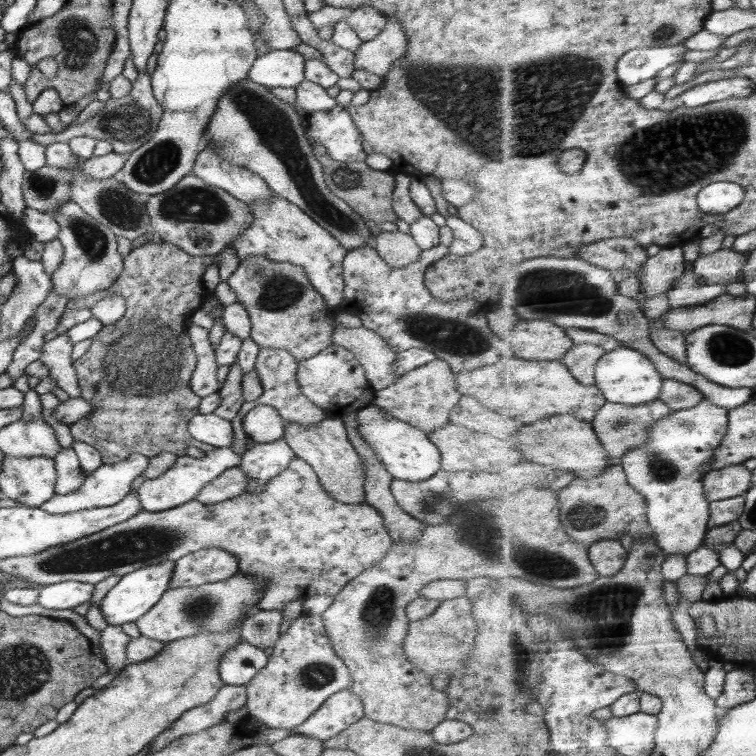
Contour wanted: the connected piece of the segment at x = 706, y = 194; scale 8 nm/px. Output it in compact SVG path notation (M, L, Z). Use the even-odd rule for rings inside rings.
M716 182L700 194L700 209L706 213L727 213L740 206L748 190L734 182Z

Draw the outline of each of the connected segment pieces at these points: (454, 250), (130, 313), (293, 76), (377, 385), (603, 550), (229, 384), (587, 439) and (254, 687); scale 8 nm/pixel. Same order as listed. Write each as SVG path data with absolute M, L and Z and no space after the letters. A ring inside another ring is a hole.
M458 216L446 217L446 225L452 230L453 241L449 246L452 255L464 256L476 252L483 245L481 232Z
M162 240L148 241L132 249L126 256L120 277L112 287L68 300L67 308L70 310L91 309L94 304L114 293L124 297L126 303L124 316L114 324L103 326L93 336L90 349L73 362L81 390L79 396L93 404L93 411L86 419L70 425L70 432L73 440L90 444L98 450L104 464L116 464L132 453L152 458L161 452L173 452L179 457L186 455L186 449L190 446L203 451L215 449L210 444L194 440L188 433L188 424L199 412L201 398L190 388L197 356L187 333L188 320L195 310L201 308L208 294L202 284L202 275L215 259L215 256L188 254L175 244Z
M273 50L253 62L247 78L256 84L272 88L295 88L304 79L305 58L290 50Z
M334 318L331 337L333 344L356 356L374 391L389 387L400 376L393 365L398 352L394 352L376 332L364 327L339 325Z
M604 539L590 547L591 559L602 578L616 576L627 564L630 551L616 539Z
M233 362L230 371L224 383L220 384L219 393L221 403L213 412L216 416L233 421L240 410L240 406L244 404L243 390L241 389L241 378L243 370L238 366L237 362Z
M572 414L554 415L522 428L522 434L514 438L516 444L522 444L522 452L528 460L534 460L557 469L577 472L580 478L592 478L602 474L612 465L609 462L608 449L596 433L596 426L578 420ZM522 440L522 442L520 442Z
M310 607L290 624L290 628L285 634L280 634L273 648L272 655L268 656L266 667L260 670L260 673L246 685L247 705L244 710L244 712L249 713L249 716L259 720L269 728L291 729L302 724L332 694L349 689L354 682L346 665L332 649L332 643L326 635L321 615L315 614Z

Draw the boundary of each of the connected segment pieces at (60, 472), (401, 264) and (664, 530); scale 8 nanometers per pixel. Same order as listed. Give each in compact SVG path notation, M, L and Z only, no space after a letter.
M61 447L53 459L57 474L55 494L67 495L78 490L89 473L80 466L75 450Z
M398 230L378 231L373 247L380 258L392 268L404 268L414 264L420 258L422 251L410 233Z
M705 398L694 408L676 410L668 418L658 420L654 427L648 429L648 432L651 432L651 440L627 452L621 461L627 470L630 484L647 496L649 521L655 527L657 544L667 554L690 555L705 545L707 534L710 531L712 511L711 501L707 499L707 491L703 482L705 476L714 470L711 468L711 462L719 451L719 446L723 443L725 436L730 432L730 428L731 410Z

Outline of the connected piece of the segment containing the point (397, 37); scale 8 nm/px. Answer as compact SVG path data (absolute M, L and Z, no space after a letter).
M397 18L388 19L382 32L355 50L353 65L383 77L392 64L406 54L408 39Z

